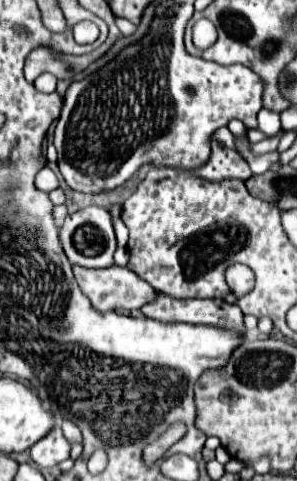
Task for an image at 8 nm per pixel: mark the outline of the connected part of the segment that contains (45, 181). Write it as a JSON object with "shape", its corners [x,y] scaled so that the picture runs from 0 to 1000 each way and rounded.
{"shape":[[[141,349],[135,358],[128,358],[128,366],[121,366],[121,387],[135,391],[135,395],[148,395],[148,399],[175,399],[182,391],[195,391],[195,370],[189,370],[189,362],[182,362],[182,353],[175,349]]]}

